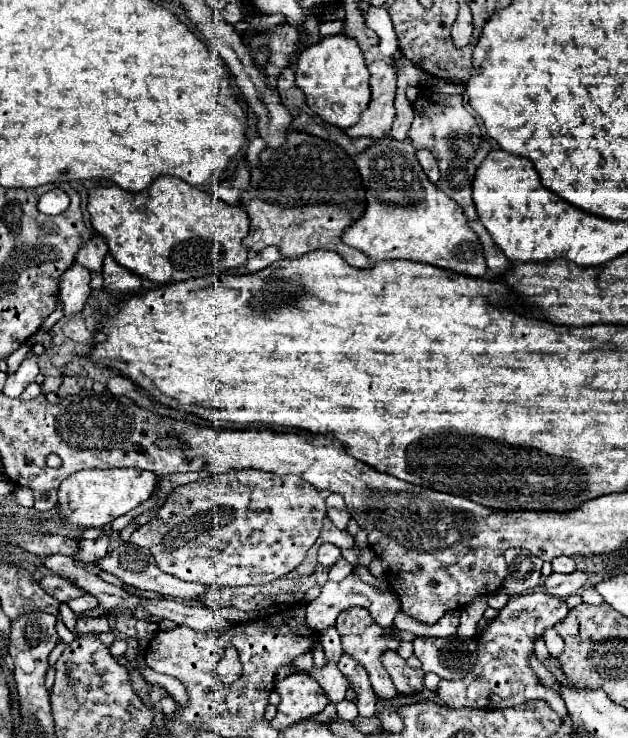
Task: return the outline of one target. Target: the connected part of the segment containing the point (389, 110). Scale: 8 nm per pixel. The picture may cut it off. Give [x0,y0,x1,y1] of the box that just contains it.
[346,62,396,138]

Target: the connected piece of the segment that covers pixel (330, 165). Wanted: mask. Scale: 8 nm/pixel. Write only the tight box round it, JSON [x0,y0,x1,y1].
[240,130,372,268]

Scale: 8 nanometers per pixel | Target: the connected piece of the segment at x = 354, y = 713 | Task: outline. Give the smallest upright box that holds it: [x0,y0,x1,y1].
[336,699,358,721]

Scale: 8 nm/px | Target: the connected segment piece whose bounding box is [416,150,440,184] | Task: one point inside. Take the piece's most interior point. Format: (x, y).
(427, 161)

